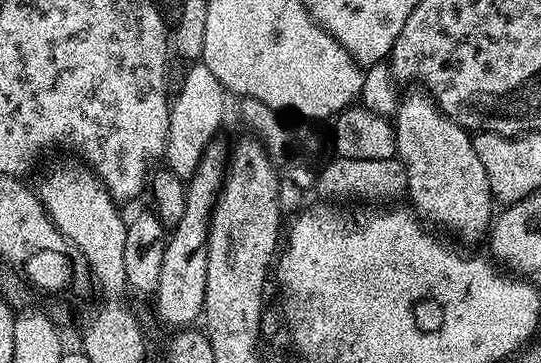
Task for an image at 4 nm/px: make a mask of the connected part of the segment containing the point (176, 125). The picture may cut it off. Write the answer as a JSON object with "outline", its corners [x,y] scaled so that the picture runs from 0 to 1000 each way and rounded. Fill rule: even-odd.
{"outline":[[[360,171],[338,209],[338,234],[331,256],[322,256],[312,295],[312,369],[309,372],[307,460],[325,474],[344,501],[360,477],[360,460],[372,446],[372,424],[390,397],[397,364],[412,342],[412,264],[416,248],[409,226],[401,226],[386,182]],[[397,364],[397,366],[396,366]]]}

